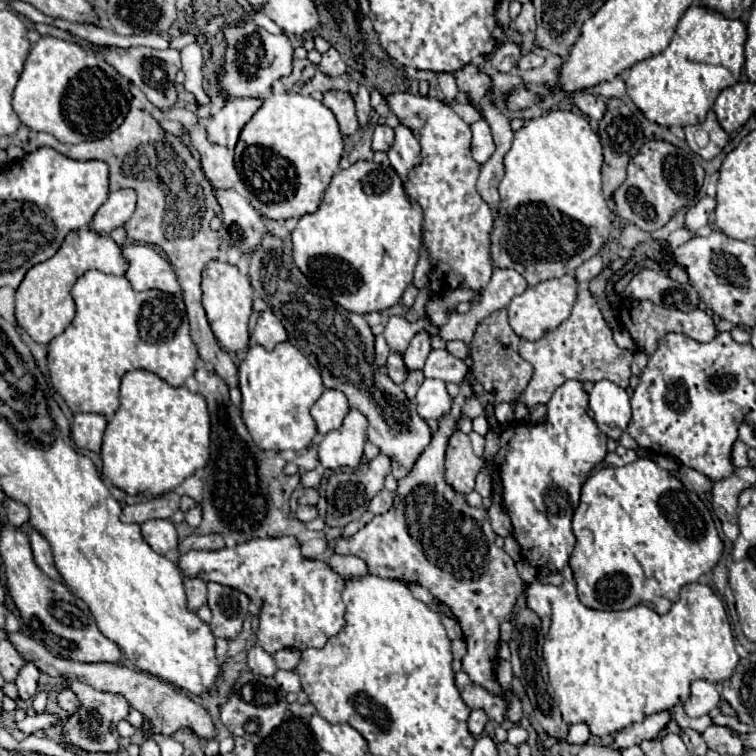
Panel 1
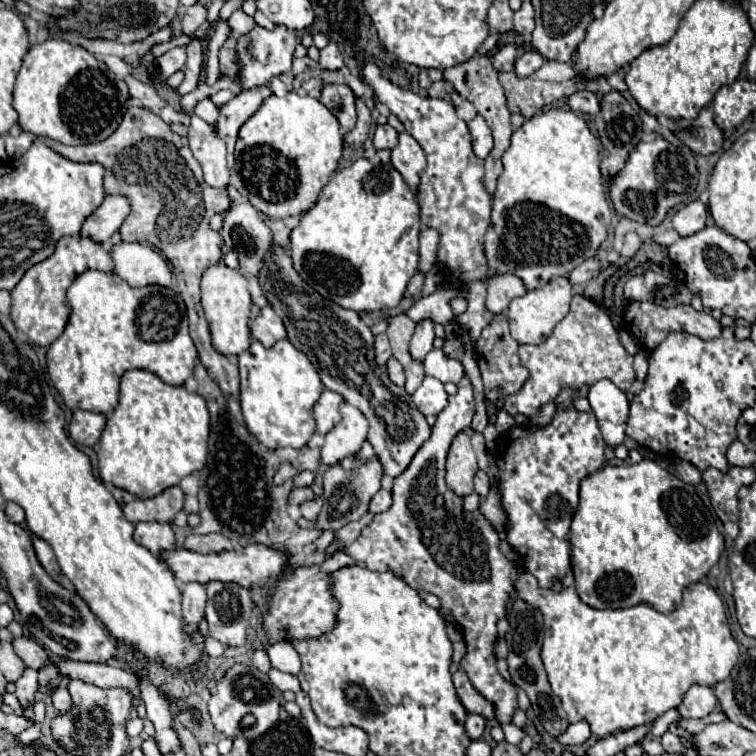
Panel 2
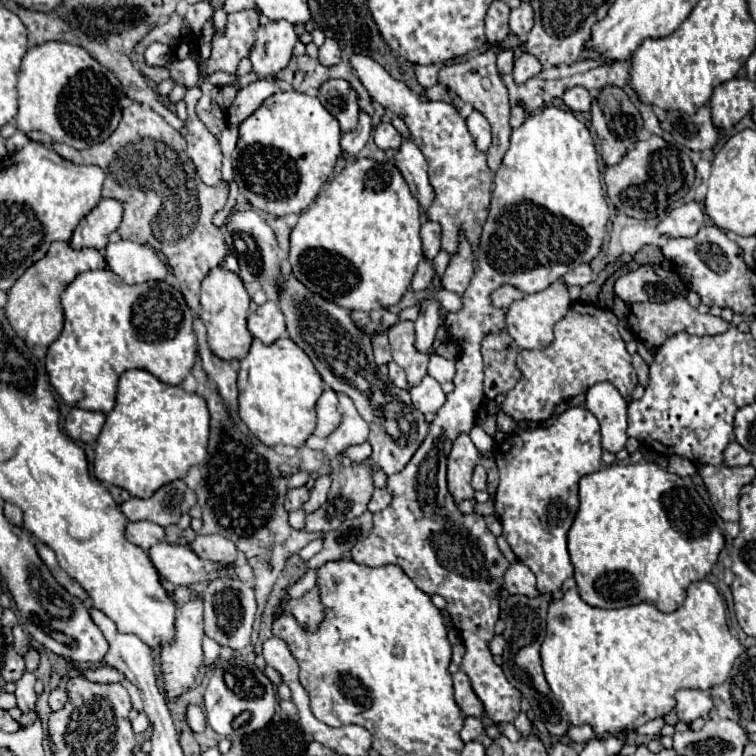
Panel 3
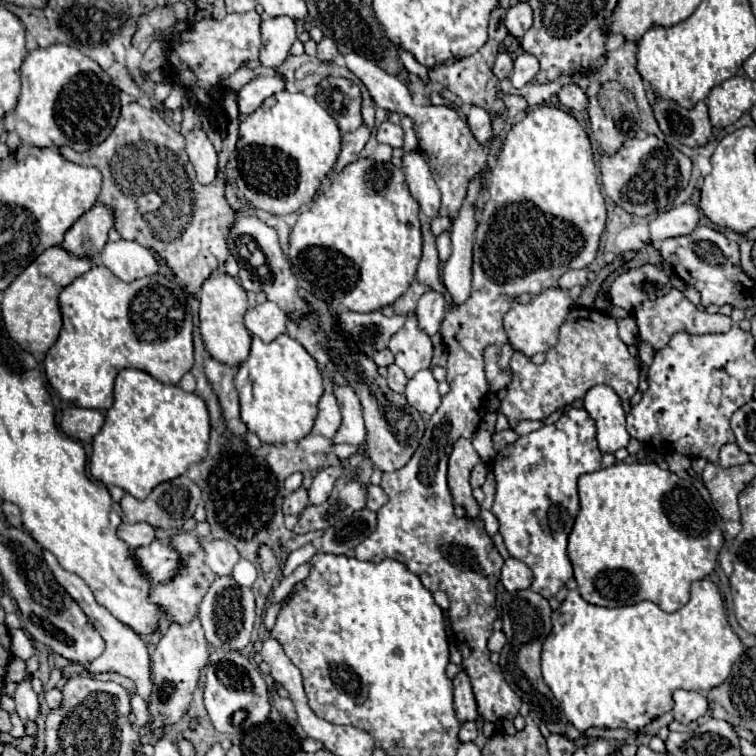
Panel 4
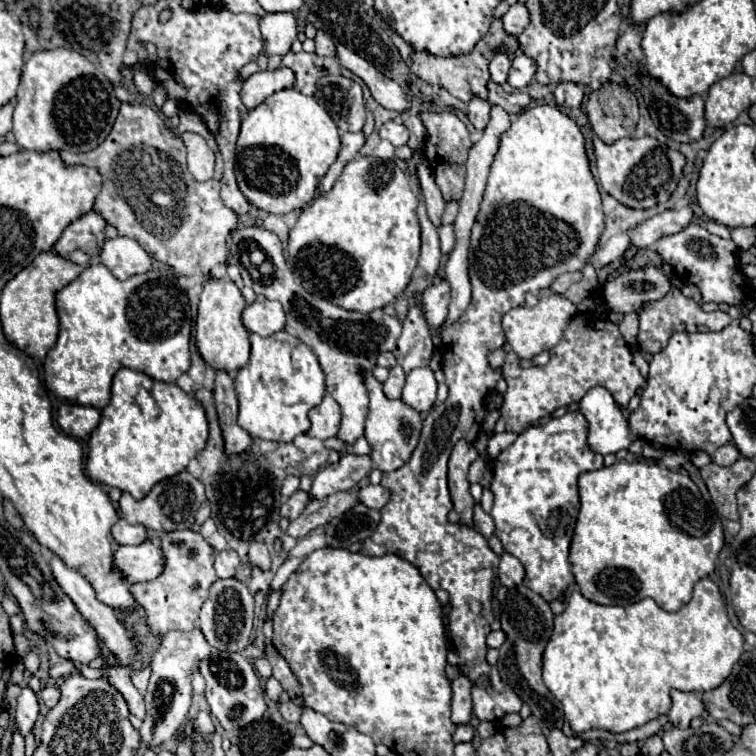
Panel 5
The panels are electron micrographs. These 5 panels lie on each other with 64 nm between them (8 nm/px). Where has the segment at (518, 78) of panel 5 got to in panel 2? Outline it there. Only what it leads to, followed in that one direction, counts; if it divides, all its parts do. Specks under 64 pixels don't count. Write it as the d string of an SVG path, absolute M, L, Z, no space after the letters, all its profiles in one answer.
M530 50L530 52L524 52L524 54L516 60L516 70L514 70L514 72L516 72L520 78L524 78L524 76L530 76L532 72L536 72L542 64L544 64L542 54Z

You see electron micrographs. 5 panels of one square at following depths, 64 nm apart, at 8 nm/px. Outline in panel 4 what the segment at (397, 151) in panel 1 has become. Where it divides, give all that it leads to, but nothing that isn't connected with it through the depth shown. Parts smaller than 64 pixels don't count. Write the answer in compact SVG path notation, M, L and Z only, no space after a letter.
M410 150L404 154L402 170L404 170L406 182L410 186L410 194L418 200L422 212L428 218L434 218L438 212L438 206L440 206L440 190L436 188L430 168L418 150Z

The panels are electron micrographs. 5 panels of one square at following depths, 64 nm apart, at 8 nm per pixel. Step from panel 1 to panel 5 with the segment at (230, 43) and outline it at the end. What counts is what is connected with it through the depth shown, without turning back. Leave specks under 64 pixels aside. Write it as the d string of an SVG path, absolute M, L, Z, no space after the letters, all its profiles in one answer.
M288 12L266 14L260 18L260 30L264 36L264 54L268 58L284 56L296 38L296 18Z

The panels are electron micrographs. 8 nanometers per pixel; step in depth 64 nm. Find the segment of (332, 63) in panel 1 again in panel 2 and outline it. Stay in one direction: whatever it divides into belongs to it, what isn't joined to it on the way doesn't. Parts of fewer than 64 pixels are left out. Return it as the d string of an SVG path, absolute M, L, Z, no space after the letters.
M330 42L324 50L320 50L320 66L324 70L340 70L344 68L344 60L342 60L342 54L338 52L338 46L334 42Z

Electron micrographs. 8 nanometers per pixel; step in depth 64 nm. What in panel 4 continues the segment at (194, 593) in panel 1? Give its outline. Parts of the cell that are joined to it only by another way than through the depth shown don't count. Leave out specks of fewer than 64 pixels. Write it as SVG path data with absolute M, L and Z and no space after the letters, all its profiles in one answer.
M194 616L188 624L170 624L168 630L164 632L162 640L158 642L154 654L152 654L152 680L154 680L154 690L152 690L152 704L150 704L150 728L152 732L160 734L164 732L166 726L178 722L184 712L188 710L192 702L192 690L198 684L200 670L208 662L208 642L204 638L204 630L200 624L200 618Z

